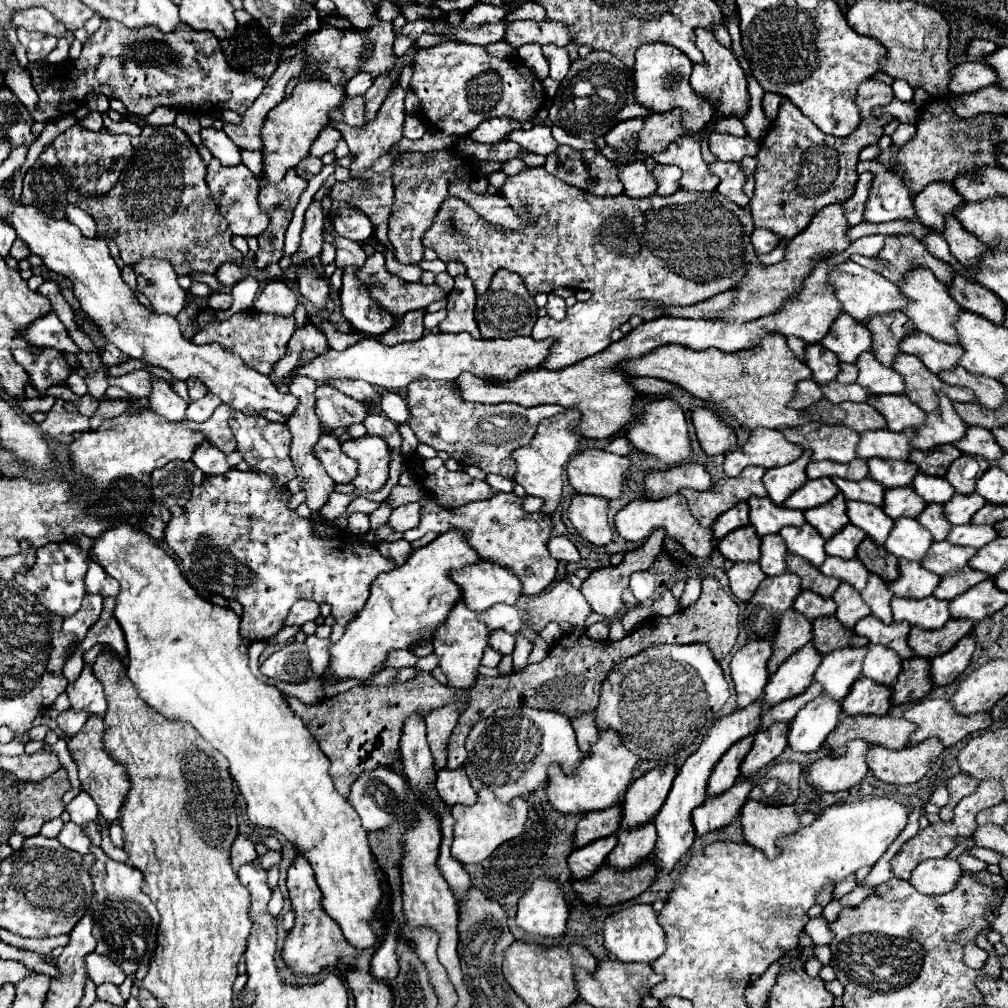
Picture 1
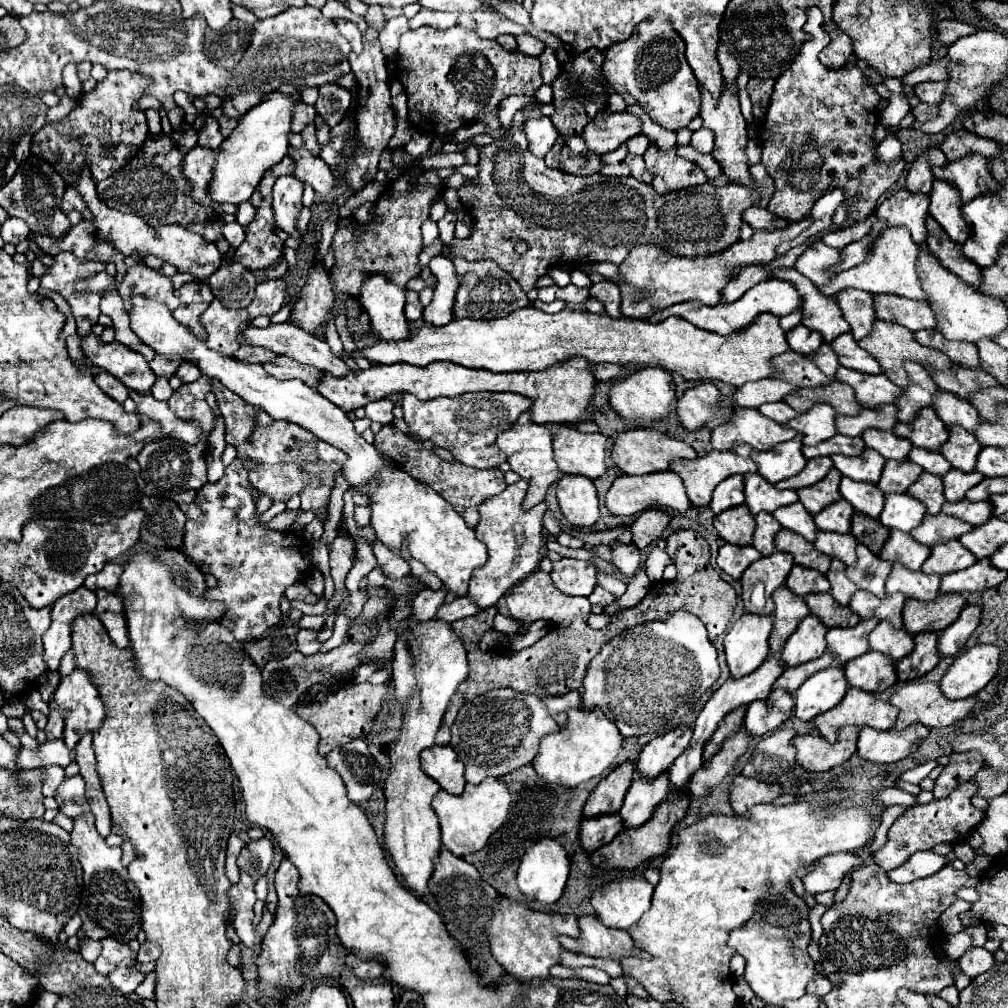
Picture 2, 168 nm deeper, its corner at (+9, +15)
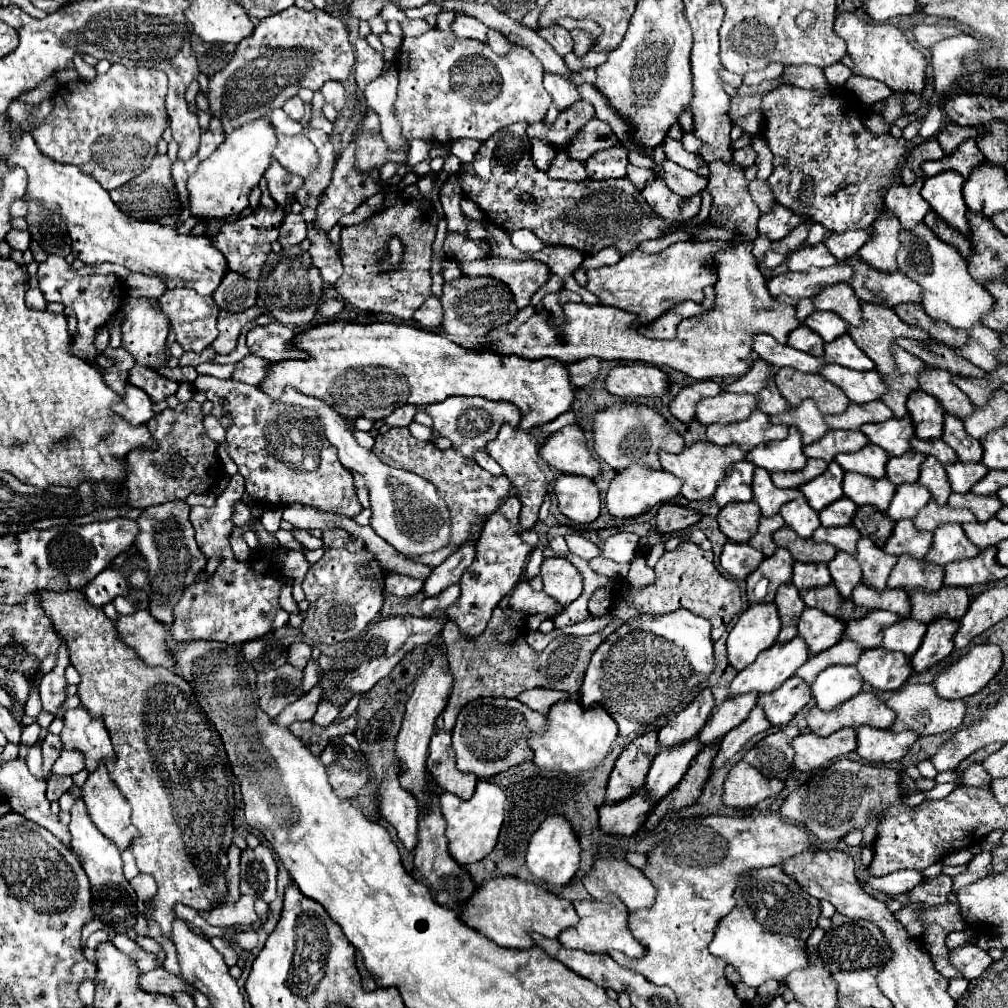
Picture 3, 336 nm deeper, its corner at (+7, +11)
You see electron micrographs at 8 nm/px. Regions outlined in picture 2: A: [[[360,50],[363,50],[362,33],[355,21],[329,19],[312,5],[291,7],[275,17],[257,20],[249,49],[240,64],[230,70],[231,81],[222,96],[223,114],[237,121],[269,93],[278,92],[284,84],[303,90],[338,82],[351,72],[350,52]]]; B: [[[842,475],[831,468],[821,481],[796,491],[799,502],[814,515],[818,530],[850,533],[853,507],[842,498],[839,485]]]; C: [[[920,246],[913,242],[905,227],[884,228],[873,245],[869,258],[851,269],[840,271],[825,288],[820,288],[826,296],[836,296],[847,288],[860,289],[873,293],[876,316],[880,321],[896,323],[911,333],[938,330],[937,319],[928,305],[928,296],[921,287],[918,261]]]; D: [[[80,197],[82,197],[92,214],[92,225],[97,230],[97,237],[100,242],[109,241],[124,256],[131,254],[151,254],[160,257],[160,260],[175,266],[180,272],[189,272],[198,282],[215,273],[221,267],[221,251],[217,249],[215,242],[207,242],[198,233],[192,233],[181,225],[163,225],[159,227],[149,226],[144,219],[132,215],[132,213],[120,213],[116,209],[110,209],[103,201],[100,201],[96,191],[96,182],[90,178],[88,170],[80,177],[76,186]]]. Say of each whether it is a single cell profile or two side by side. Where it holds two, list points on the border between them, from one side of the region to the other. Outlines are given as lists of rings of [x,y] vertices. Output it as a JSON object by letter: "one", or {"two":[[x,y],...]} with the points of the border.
{"A":{"two":[[334,20],[334,25],[349,44],[351,50]]},"B":{"two":[[842,498],[828,504],[814,516]]},"C":{"two":[[874,296],[876,294],[897,294],[909,299],[927,302]]},"D":"one"}

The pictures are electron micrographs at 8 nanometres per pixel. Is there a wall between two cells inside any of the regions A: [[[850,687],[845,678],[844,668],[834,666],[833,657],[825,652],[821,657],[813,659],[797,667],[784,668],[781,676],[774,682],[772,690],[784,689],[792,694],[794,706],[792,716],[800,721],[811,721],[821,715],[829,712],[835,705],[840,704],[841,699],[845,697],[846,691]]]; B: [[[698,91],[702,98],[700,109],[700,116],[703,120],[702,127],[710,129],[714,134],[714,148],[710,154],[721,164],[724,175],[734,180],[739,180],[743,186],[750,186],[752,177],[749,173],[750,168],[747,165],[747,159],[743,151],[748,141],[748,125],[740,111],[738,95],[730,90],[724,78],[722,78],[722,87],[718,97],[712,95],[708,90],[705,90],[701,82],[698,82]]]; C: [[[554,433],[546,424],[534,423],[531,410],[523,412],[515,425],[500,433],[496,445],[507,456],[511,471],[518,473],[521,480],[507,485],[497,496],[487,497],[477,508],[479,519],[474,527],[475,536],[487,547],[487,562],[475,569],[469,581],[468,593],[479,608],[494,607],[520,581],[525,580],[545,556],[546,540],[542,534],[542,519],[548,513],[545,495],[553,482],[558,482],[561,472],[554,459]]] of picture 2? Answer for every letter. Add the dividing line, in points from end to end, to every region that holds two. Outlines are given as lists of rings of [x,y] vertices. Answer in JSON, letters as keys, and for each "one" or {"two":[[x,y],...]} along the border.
{"A":{"two":[[833,666],[827,666],[813,673],[792,694]]},"B":"one","C":{"two":[[521,479],[527,484],[526,493],[521,504],[527,509],[541,501],[543,502]]}}

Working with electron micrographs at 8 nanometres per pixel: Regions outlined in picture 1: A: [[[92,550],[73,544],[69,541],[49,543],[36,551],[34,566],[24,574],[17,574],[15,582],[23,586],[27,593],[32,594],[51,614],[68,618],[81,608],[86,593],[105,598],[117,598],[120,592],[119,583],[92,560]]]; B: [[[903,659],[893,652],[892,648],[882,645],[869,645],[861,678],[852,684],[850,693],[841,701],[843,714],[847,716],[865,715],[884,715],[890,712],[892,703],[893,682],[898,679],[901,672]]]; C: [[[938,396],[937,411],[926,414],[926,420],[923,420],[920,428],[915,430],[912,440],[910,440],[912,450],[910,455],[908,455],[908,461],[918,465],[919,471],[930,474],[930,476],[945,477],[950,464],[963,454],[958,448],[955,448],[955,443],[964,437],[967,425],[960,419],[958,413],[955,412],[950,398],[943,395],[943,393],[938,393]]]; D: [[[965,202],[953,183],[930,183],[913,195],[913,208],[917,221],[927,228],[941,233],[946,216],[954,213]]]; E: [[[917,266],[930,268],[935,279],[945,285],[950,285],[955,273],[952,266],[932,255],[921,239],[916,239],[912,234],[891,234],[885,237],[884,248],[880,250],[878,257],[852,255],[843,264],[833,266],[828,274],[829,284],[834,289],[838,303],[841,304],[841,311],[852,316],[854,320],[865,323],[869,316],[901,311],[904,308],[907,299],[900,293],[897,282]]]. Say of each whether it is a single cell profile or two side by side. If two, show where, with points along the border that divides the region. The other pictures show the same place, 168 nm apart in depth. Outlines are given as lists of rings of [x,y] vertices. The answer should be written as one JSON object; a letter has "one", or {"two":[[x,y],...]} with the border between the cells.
{"A":{"two":[[92,560],[88,564],[83,579],[87,592]]},"B":{"two":[[863,676],[871,677],[879,683],[890,686]]},"C":{"two":[[954,445],[952,443],[943,443],[928,450],[912,449]]},"D":"one","E":{"two":[[849,259],[883,275],[896,284]]}}

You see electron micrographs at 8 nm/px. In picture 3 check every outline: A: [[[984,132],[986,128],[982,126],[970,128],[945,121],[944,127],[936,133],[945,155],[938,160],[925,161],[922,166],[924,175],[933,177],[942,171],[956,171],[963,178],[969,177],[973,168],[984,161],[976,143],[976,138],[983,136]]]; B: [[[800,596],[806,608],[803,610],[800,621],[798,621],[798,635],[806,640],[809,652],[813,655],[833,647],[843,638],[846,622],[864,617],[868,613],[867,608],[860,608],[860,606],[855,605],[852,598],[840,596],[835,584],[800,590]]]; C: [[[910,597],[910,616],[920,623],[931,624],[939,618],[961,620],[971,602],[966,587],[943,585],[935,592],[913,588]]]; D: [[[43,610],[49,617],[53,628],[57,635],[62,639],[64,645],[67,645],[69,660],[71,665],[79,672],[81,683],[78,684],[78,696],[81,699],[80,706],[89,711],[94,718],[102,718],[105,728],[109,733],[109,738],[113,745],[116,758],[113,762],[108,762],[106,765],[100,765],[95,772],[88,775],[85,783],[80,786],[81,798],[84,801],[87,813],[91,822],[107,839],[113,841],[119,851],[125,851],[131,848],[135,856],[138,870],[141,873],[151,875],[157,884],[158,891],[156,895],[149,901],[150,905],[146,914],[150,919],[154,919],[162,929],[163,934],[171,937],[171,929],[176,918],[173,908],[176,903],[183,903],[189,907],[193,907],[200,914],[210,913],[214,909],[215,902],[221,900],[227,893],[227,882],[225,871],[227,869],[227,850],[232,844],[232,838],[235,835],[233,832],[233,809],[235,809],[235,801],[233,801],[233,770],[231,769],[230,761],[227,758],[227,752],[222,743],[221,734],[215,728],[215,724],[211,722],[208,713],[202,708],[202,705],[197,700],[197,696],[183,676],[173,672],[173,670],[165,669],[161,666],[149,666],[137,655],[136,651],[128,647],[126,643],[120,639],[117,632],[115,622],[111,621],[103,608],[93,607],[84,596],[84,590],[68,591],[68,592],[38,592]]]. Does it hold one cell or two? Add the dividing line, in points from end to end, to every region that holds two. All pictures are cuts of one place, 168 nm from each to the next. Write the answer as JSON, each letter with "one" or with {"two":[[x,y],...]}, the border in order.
{"A":{"two":[[975,139],[971,137],[964,139],[952,152],[945,154]]},"B":{"two":[[806,607],[819,608],[832,616],[846,621]]},"C":"one","D":{"two":[[105,765],[108,777],[130,806],[130,822],[139,831],[131,847]]}}

